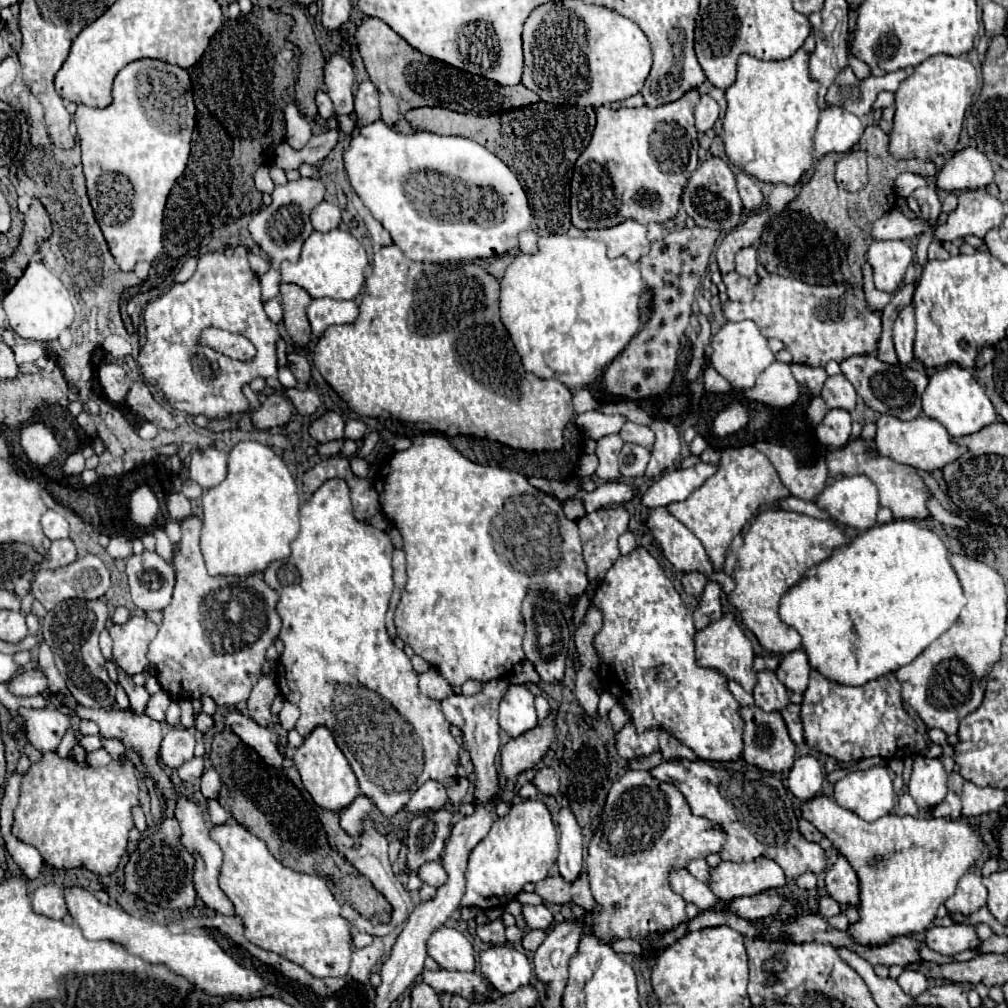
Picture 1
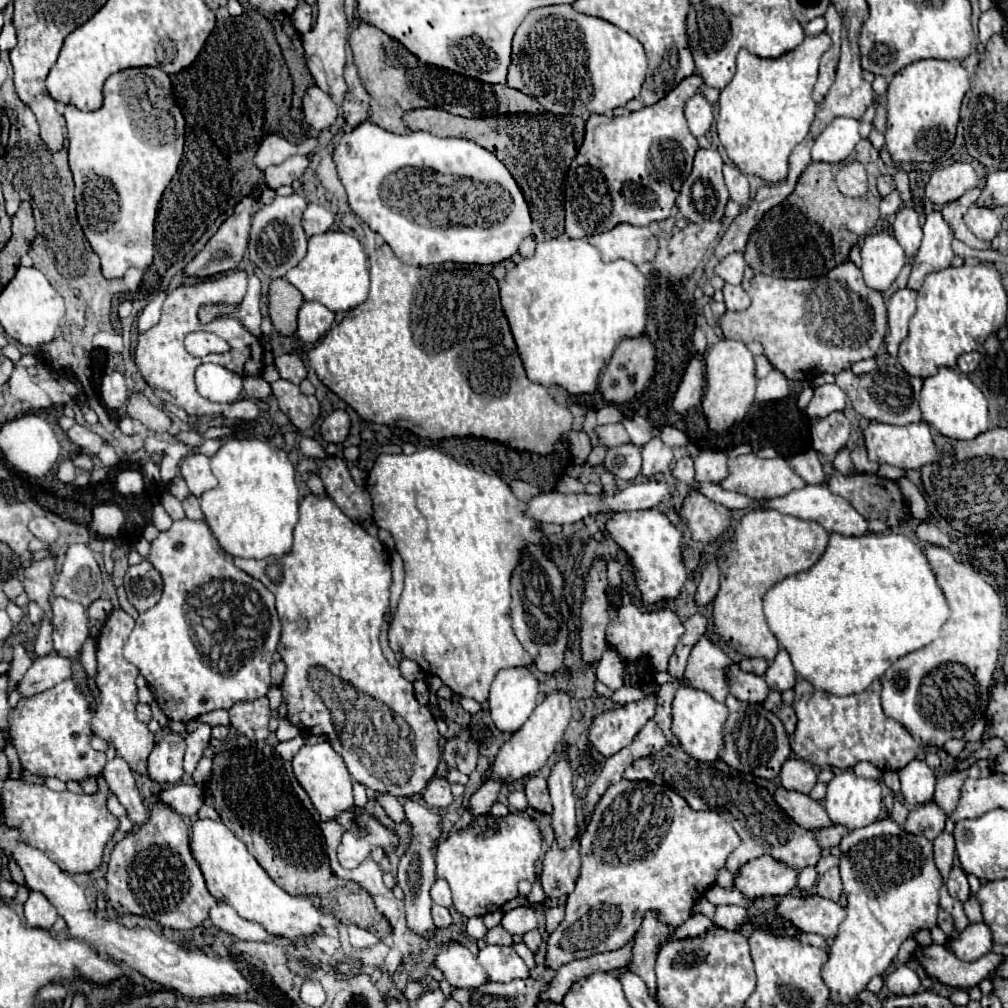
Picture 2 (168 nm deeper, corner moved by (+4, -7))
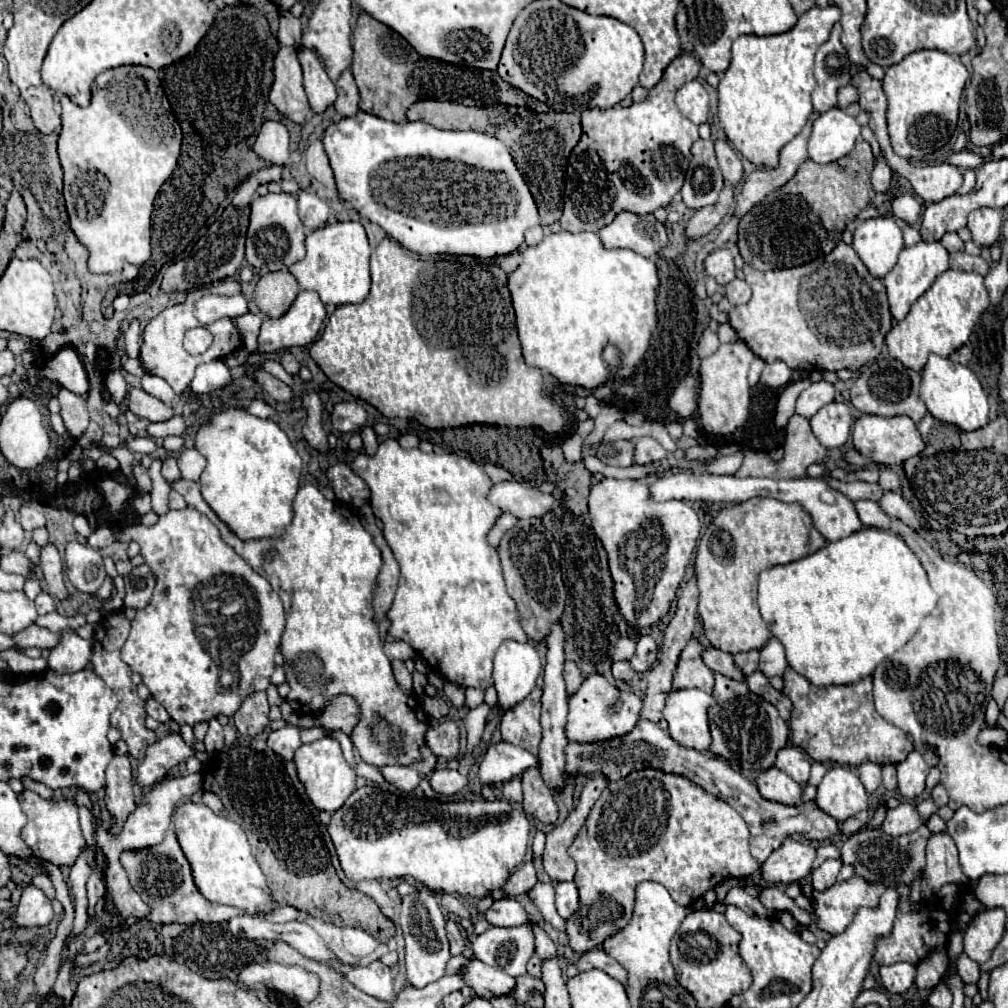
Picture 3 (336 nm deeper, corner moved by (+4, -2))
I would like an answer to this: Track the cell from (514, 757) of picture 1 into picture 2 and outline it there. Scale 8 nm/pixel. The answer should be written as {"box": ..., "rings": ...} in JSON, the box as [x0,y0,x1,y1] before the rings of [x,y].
{"box":[469,690,571,816],"rings":[[[555,690],[553,694],[549,694],[545,698],[545,702],[537,704],[537,708],[533,710],[531,718],[511,736],[509,742],[505,742],[495,758],[493,764],[493,774],[491,778],[473,792],[473,796],[469,798],[469,810],[475,816],[483,816],[489,812],[489,808],[493,806],[493,802],[499,796],[501,790],[501,782],[509,782],[509,780],[519,780],[523,776],[531,776],[535,774],[545,762],[547,758],[555,752],[555,746],[563,740],[563,730],[567,728],[571,720],[571,694],[565,690]]]}

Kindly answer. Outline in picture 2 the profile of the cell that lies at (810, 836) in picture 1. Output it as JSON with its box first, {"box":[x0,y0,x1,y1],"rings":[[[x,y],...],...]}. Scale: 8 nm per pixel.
{"box":[815,824,849,846],"rings":[[[835,824],[835,826],[827,826],[827,828],[821,828],[815,836],[819,838],[819,846],[839,846],[841,838],[847,836],[849,830],[841,824]]]}

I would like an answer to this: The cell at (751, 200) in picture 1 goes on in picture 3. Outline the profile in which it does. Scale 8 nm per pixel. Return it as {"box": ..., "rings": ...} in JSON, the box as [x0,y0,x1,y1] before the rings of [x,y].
{"box":[715,141,743,185],"rings":[[[715,141],[717,161],[723,171],[723,179],[731,185],[739,185],[743,181],[743,165],[735,149],[727,141]]]}

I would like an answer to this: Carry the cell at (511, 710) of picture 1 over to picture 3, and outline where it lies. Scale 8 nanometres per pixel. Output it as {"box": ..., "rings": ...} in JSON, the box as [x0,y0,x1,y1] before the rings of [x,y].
{"box":[493,641,541,711],"rings":[[[505,641],[493,665],[493,685],[497,689],[497,703],[503,711],[515,707],[533,689],[541,673],[541,659],[537,655],[535,643]]]}

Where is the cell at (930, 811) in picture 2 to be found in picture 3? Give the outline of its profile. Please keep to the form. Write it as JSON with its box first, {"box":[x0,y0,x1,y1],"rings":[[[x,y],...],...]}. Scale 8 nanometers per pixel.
{"box":[881,803,925,837],"rings":[[[901,803],[899,807],[887,811],[887,817],[885,817],[881,829],[893,837],[899,837],[899,835],[919,829],[923,823],[925,821],[921,819],[921,815],[913,803]]]}

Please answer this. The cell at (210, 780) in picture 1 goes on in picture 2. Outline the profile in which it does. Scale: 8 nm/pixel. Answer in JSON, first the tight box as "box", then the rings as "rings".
{"box":[193,758,211,788],"rings":[[[201,758],[195,772],[193,772],[193,780],[199,788],[207,786],[207,782],[211,780],[211,758]]]}

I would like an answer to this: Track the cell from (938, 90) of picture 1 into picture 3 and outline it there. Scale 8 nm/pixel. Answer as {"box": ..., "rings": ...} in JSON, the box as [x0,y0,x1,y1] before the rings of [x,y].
{"box":[883,51,969,159],"rings":[[[915,51],[887,69],[883,91],[887,95],[887,125],[893,151],[903,159],[923,159],[941,149],[957,127],[959,101],[969,71],[957,55],[943,51]]]}

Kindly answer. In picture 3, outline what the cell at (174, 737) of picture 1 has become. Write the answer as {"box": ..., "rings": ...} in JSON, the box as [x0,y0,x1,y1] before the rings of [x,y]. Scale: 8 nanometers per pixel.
{"box":[137,731,193,787],"rings":[[[171,731],[167,737],[155,741],[147,747],[147,755],[137,769],[137,781],[143,787],[151,787],[167,777],[181,761],[185,761],[193,749],[185,745],[177,731]]]}

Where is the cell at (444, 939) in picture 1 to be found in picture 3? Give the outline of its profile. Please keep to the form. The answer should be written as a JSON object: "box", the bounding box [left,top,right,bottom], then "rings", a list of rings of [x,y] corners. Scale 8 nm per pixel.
{"box":[459,959,515,997],"rings":[[[469,959],[459,969],[463,981],[467,987],[471,987],[479,997],[493,997],[493,995],[505,995],[515,987],[515,979],[503,973],[501,969],[495,969],[491,965],[481,963],[479,959]]]}

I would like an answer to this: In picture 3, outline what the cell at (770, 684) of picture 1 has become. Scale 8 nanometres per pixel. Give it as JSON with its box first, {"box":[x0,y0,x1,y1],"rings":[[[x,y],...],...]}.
{"box":[703,647,745,681],"rings":[[[707,647],[707,651],[703,653],[703,661],[715,673],[721,673],[721,675],[731,677],[735,681],[745,681],[745,673],[735,665],[731,653],[719,651],[715,647]]]}

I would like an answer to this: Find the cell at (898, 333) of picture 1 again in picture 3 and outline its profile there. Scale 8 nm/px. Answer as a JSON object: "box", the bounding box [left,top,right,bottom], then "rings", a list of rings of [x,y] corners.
{"box":[883,241,949,321],"rings":[[[919,241],[913,247],[905,247],[899,253],[899,261],[895,265],[895,269],[891,273],[887,273],[887,277],[883,279],[883,285],[887,287],[887,299],[889,299],[889,309],[895,321],[903,321],[903,317],[907,317],[911,305],[931,287],[931,283],[935,281],[935,277],[939,273],[943,273],[945,269],[949,269],[949,253],[941,243],[925,243]]]}

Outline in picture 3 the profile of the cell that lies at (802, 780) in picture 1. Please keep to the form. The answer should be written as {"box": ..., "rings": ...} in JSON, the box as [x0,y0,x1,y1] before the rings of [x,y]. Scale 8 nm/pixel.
{"box":[775,747,811,785],"rings":[[[783,747],[777,753],[775,767],[787,773],[791,779],[795,779],[799,785],[805,785],[809,781],[811,771],[811,759],[797,747]]]}

